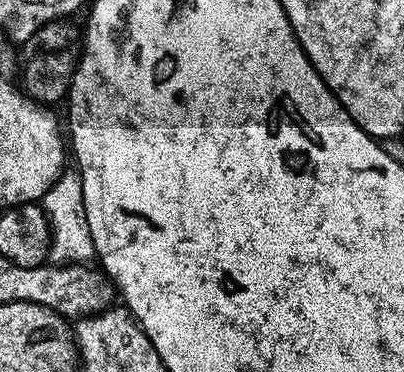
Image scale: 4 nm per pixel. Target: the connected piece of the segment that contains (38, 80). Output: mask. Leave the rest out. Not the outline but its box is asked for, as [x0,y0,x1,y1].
[20,19,80,107]

